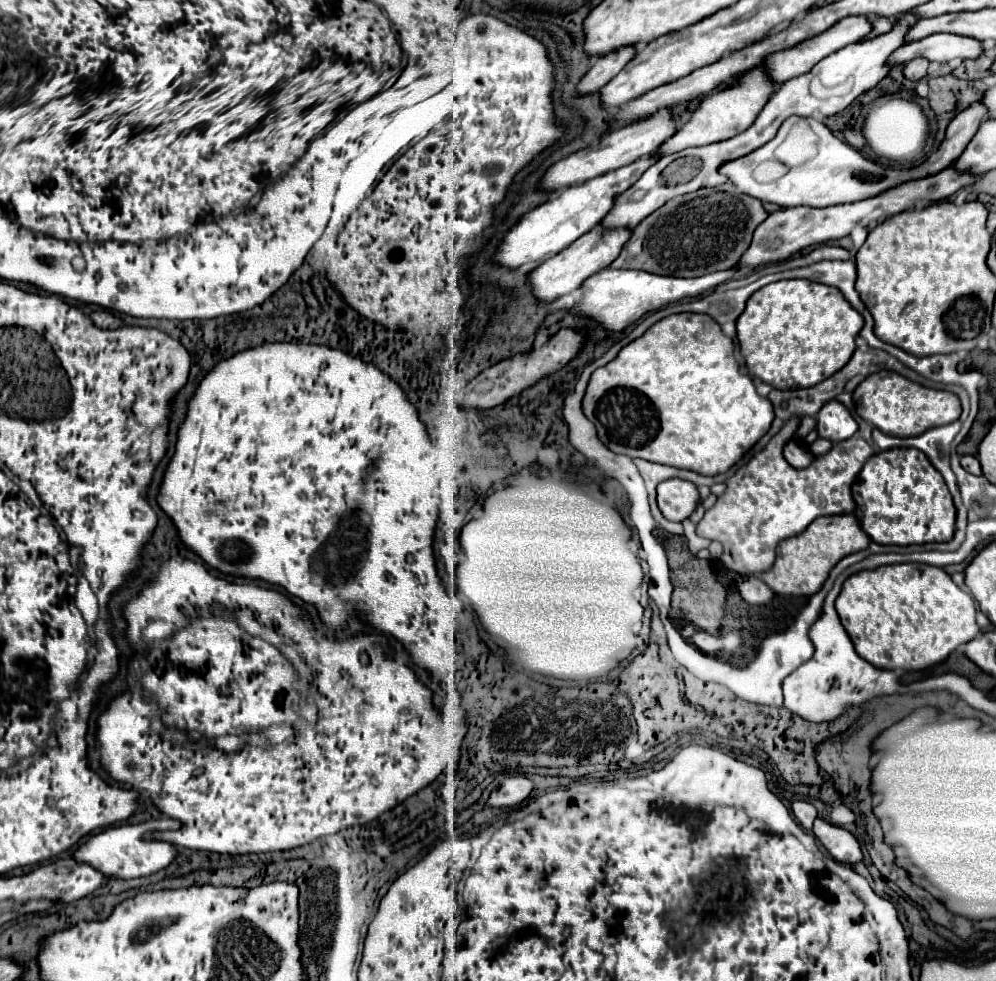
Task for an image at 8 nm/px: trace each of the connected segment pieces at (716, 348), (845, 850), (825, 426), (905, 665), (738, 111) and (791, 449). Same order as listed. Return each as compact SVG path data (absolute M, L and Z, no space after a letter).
M681 312L681 314L671 314L665 320L659 320L657 324L653 324L653 328L649 328L649 332L645 332L641 338L633 340L631 344L627 344L615 360L611 360L607 366L601 366L593 372L587 392L583 396L583 414L595 424L597 428L597 436L601 438L601 442L617 454L625 454L631 458L643 458L649 462L657 462L657 464L665 464L665 466L677 466L677 468L685 468L685 470L695 470L697 474L703 476L717 476L727 472L753 444L757 444L757 440L761 436L767 434L767 430L771 428L773 422L773 406L767 398L759 396L755 390L755 384L751 380L751 376L743 376L739 374L739 364L733 358L733 340L727 338L719 324L709 318L707 314L691 314L691 312Z
M817 818L813 824L813 832L815 832L817 840L827 848L827 852L837 862L853 864L853 862L859 862L863 858L859 842L849 830L833 826L833 824L825 822L823 818Z
M831 400L829 404L823 404L817 414L817 432L821 438L841 442L857 432L857 422L839 400Z
M891 564L877 570L863 570L845 580L835 602L843 628L851 636L855 652L869 664L883 670L925 670L943 662L959 644L973 640L979 634L975 622L975 600L965 594L945 570L935 566Z
M753 68L745 72L737 84L721 92L715 92L707 100L703 100L699 110L693 112L693 116L689 116L689 120L681 124L681 128L677 128L677 132L669 140L665 140L665 146L661 146L657 152L661 152L661 156L667 156L689 146L705 146L737 136L739 132L747 130L753 124L753 120L763 110L771 94L773 94L773 82L767 78L767 74L761 68Z
M791 440L791 442L785 444L783 456L785 456L785 460L787 460L793 468L807 468L807 466L811 464L811 460L813 460L811 454L809 454L809 450L807 450L807 446L803 446L803 444L795 442L795 440Z

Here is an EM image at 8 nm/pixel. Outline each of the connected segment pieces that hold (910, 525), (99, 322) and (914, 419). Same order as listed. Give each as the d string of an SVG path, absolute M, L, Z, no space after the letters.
M893 448L875 452L853 482L851 492L855 500L857 490L857 518L863 532L877 544L927 544L949 542L955 532L955 506L943 476L929 464L917 448Z
M97 310L97 312L93 312L93 314L91 314L91 320L93 320L95 326L99 326L99 328L109 328L109 330L121 326L121 320L115 318L115 316L113 316L111 312L107 312L107 310Z
M881 370L877 374L867 376L853 390L853 402L855 402L855 398L857 398L855 412L865 422L873 424L883 434L899 436L899 438L919 436L921 432L929 430L929 428L951 424L961 414L961 404L959 404L959 398L955 394L945 392L945 390L925 388L925 386L911 382L911 380L903 378L901 374L895 374L889 370Z

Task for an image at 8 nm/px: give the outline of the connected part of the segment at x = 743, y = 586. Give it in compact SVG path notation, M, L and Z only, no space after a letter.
M741 578L739 580L741 598L753 606L763 606L773 598L773 590L759 578Z

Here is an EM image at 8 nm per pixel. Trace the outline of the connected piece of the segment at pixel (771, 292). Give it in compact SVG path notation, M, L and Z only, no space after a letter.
M799 278L799 280L779 280L757 290L749 298L745 312L737 318L737 340L745 364L753 376L771 384L777 390L797 390L813 386L833 376L837 368L843 368L845 360L853 356L855 336L859 334L861 328L863 318L837 288Z

